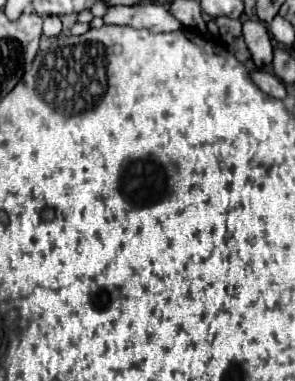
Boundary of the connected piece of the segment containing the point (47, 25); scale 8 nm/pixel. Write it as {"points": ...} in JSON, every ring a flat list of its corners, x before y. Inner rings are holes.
{"points":[[48,16,48,18,44,18,44,34,46,34,46,36,54,38,54,36,60,34,60,30,62,30,62,24,60,24,60,18,58,18,58,16]]}

